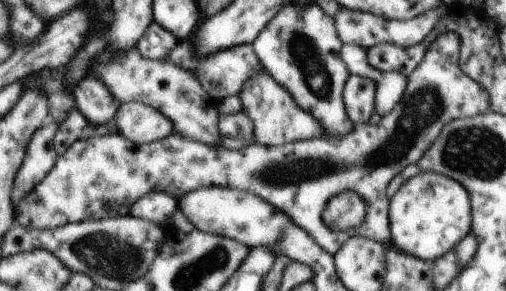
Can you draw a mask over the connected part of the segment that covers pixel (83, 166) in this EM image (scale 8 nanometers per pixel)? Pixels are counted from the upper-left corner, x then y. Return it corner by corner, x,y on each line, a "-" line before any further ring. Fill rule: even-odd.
454,32
440,34
426,49
419,66
407,76
405,94
397,106
381,119
377,127
372,127
369,123
355,125
355,129
342,138
324,135
321,138
293,141
281,146
255,143
240,150
202,145
176,131
168,138
149,144
135,144
120,132
75,141
64,155
58,157
45,178
17,203
16,221
22,227
51,230
84,220
131,215
132,204
150,192
164,192
178,201
186,192
201,187
230,186
232,189
249,191
264,198
285,213
298,227
307,231
330,255
336,254
345,240
354,235
388,245
391,229
387,187
392,178
410,164
416,164
447,123
490,109
487,91
481,83
474,81
461,70
458,59
459,35

